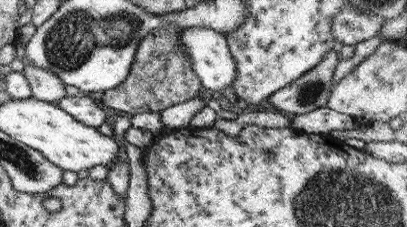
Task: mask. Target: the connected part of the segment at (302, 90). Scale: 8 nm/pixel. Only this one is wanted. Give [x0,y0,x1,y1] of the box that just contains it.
[268,45,340,114]

